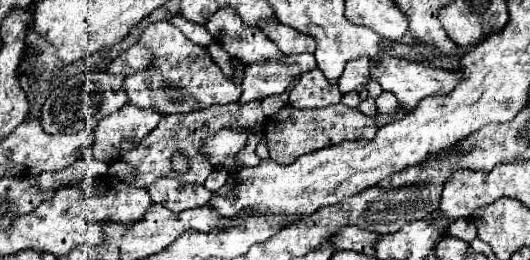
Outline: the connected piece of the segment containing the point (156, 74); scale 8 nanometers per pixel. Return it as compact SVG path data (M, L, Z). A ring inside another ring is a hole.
M166 20L148 24L138 42L152 52L152 66L144 72L136 72L124 80L124 90L128 102L138 108L150 108L160 114L180 114L192 112L196 108L206 108L212 104L228 104L240 98L240 86L224 78L220 68L214 64L212 56L204 46L190 42L178 28ZM180 56L180 60L178 60Z

